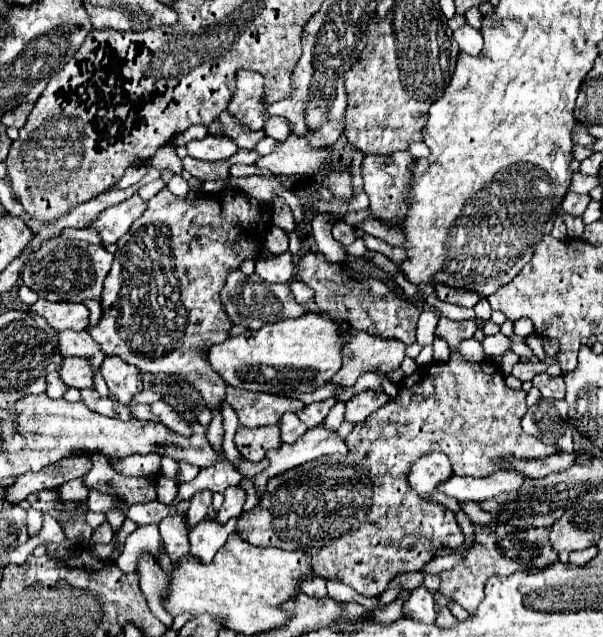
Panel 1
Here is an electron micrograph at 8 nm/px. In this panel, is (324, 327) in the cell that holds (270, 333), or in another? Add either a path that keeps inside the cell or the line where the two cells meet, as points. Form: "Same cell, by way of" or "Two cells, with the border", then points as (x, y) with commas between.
Same cell, by way of (298, 339)

